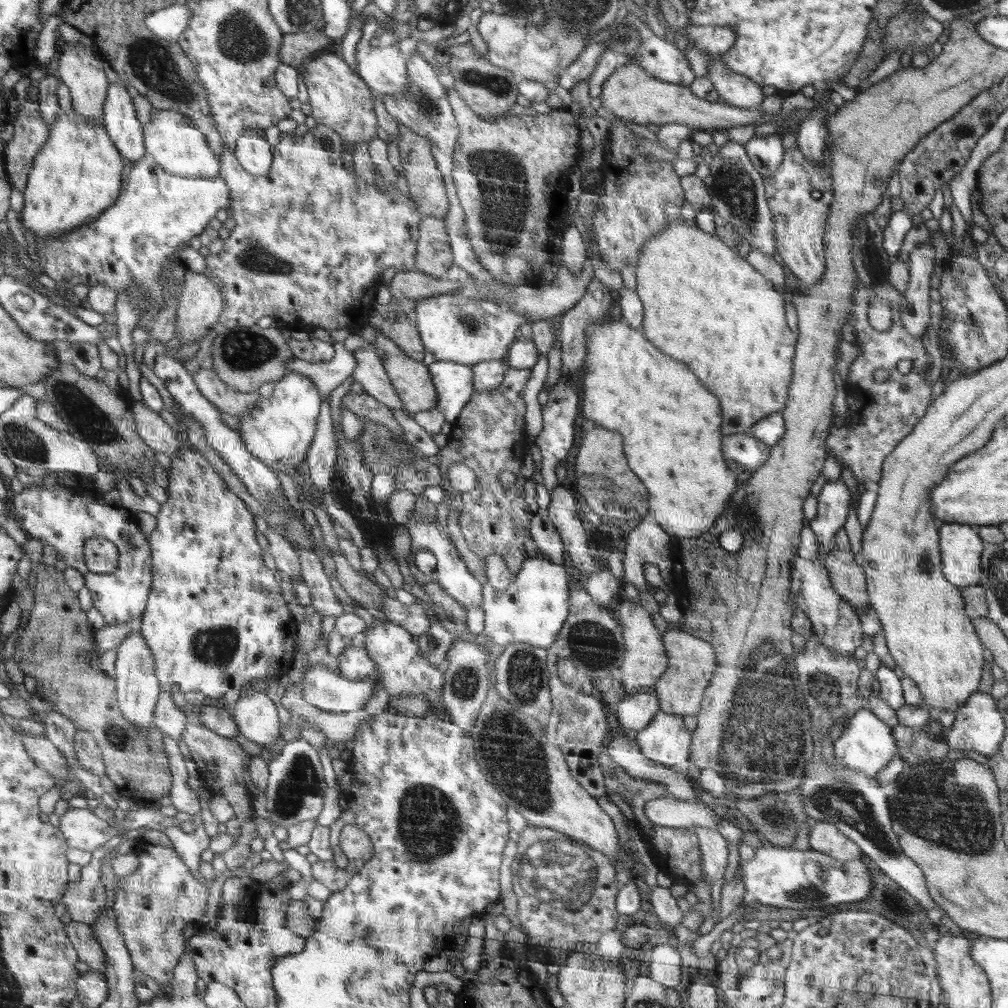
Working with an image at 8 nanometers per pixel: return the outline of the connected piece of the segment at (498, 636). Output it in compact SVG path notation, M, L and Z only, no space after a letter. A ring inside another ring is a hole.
M536 556L528 558L523 563L522 570L513 578L511 584L504 592L496 592L488 582L483 585L484 631L483 634L493 644L506 646L508 644L524 642L532 646L547 649L558 637L562 626L568 617L568 598L570 598L570 584L566 576L566 566L555 564L547 558Z

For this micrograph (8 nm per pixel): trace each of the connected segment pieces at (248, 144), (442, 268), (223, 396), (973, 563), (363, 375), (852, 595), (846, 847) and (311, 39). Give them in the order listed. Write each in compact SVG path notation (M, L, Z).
M246 132L236 144L236 156L248 173L254 176L268 174L273 159L270 144L263 133Z
M435 217L422 218L419 223L418 250L415 254L415 268L424 274L443 278L454 262L447 225Z
M201 368L195 373L195 379L200 390L223 412L227 412L236 418L249 412L257 404L259 391L241 393L234 386L228 384L214 369Z
M945 523L939 531L943 550L943 576L956 587L978 585L984 576L984 540L976 527Z
M368 347L352 352L356 358L356 370L351 374L354 382L362 384L365 392L375 397L380 403L388 408L403 409L403 402L400 400L396 389L392 386L391 380L385 371L383 362L378 358L374 349Z
M833 549L824 557L823 565L830 573L831 584L839 596L844 596L845 600L857 607L868 604L866 578L862 568L854 562L854 553L851 550Z
M816 822L811 828L809 846L843 862L858 860L863 854L859 845L848 838L847 834L827 822Z
M314 29L307 33L283 35L279 50L280 63L297 70L305 58L330 44L334 44L334 39L326 36L321 30L315 31Z

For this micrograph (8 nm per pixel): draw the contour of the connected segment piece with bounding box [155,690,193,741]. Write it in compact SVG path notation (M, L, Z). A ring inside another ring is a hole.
M164 690L155 714L156 726L160 727L164 733L181 741L183 740L183 732L192 719L192 716L174 702L172 694Z

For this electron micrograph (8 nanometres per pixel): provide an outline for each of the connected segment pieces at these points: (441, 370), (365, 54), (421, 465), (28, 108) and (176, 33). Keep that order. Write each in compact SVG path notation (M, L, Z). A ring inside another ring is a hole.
M438 360L427 366L439 395L438 410L453 423L473 393L473 365Z
M366 21L362 37L356 45L357 72L376 94L400 95L408 87L406 56L396 45L377 46L378 32L372 24L376 21Z
M365 418L359 419L364 425L364 431L356 437L356 441L361 446L365 463L375 474L391 473L395 475L398 487L394 492L409 490L417 497L424 496L424 492L428 492L428 486L440 486L443 476L440 476L441 470L438 470L434 464L424 462L424 459L414 459L414 462L410 462L408 444L398 446L398 440L392 438L393 434L383 424L377 424L374 420L365 420Z
M26 101L13 121L15 135L8 143L4 165L9 182L24 193L36 158L52 138L53 127L44 120L39 102Z
M173 4L148 17L147 25L158 36L175 42L189 27L193 12L185 4Z

